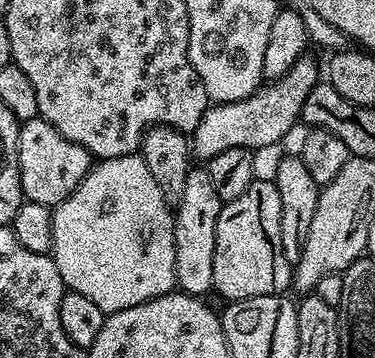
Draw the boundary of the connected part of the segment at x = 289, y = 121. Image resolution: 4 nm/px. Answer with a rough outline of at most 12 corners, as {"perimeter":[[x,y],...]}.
{"perimeter":[[300,56],[249,97],[209,104],[190,135],[207,163],[259,151],[298,125],[322,77]]}

